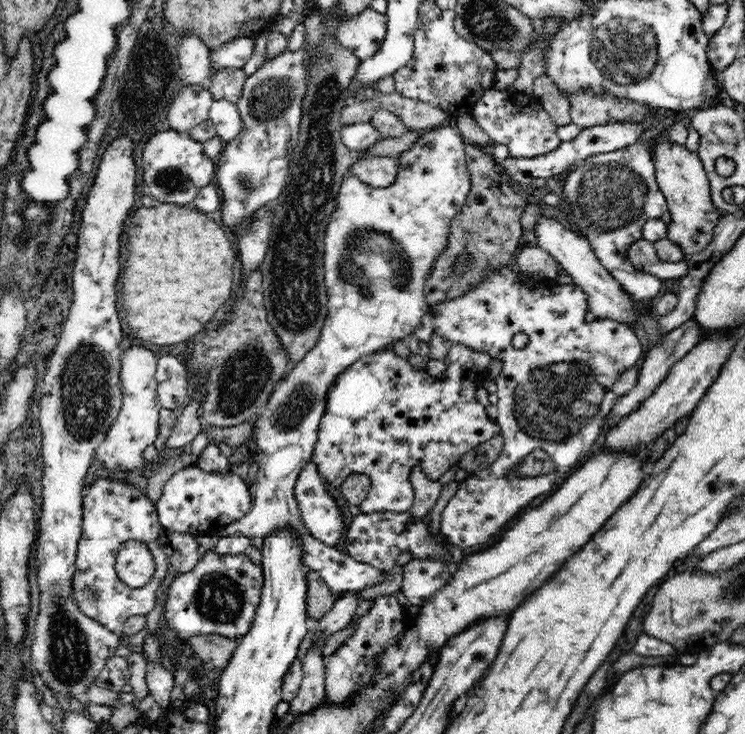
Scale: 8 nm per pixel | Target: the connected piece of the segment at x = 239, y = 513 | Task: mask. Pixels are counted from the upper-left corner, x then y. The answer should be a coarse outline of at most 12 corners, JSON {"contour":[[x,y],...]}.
{"contour":[[186,466],[156,504],[164,529],[220,531],[252,508],[252,482]]}

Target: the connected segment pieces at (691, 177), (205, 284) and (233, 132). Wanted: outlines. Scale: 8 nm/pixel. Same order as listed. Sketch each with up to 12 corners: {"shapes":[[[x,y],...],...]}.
{"shapes":[[[654,144],[667,237],[692,256],[722,216],[698,153]],[[202,212],[130,216],[122,302],[156,346],[232,296],[236,250]],[[215,100],[209,118],[225,143],[242,132],[236,103]]]}

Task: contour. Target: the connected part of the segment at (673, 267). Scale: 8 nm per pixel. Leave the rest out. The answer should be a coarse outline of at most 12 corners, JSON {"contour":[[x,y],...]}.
{"contour":[[653,243],[630,244],[628,259],[636,269],[660,280],[682,279],[688,268],[660,260]]}

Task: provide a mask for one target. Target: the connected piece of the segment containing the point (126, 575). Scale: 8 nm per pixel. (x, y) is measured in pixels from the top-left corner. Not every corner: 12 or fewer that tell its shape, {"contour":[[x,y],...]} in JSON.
{"contour":[[123,542],[115,568],[130,587],[150,582],[155,573],[148,545]]}

